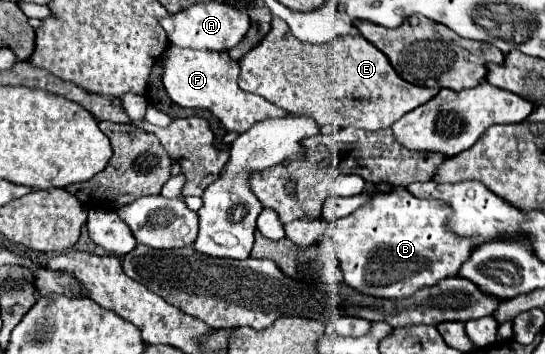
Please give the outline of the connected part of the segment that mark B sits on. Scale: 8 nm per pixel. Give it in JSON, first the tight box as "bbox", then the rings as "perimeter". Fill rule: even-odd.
{"bbox":[326,186,472,298],"perimeter":[[[394,186],[388,192],[374,192],[372,198],[352,214],[330,222],[326,236],[332,240],[336,258],[344,272],[344,282],[358,292],[378,298],[406,298],[424,286],[434,286],[442,278],[456,276],[460,266],[472,252],[470,238],[456,236],[446,230],[450,208],[436,200],[420,200],[406,188]]]}

